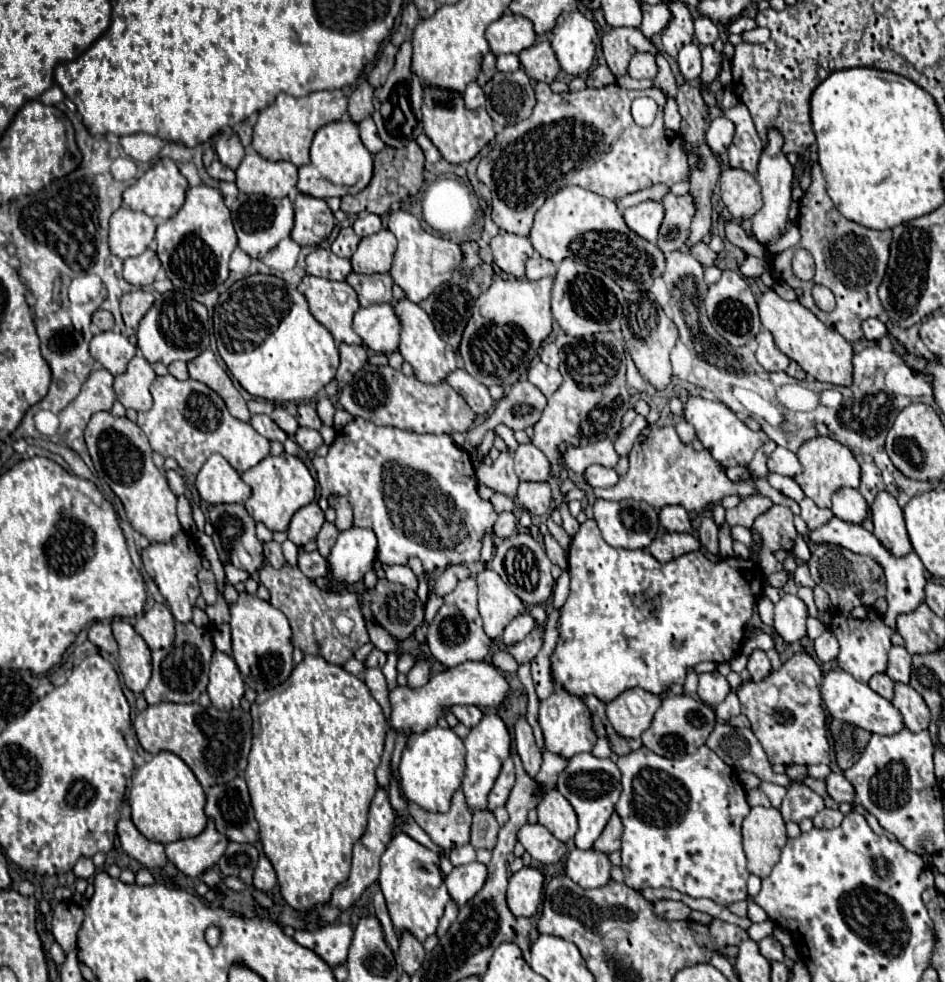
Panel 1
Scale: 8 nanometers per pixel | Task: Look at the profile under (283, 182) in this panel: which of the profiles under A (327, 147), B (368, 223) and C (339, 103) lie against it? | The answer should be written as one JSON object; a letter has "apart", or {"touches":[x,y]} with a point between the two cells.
{"A":{"touches":[297,177]},"B":"apart","C":{"touches":[275,160]}}

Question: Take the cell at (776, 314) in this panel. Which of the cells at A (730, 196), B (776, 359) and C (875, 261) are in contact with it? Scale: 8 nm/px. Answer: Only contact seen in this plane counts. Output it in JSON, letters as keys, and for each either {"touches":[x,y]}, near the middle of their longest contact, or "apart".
{"A":"apart","B":{"touches":[775,343]},"C":{"touches":[823,322]}}

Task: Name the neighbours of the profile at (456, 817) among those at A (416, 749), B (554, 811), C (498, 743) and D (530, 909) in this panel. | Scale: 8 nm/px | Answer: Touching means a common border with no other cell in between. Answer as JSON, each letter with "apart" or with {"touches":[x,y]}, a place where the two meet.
{"A":{"touches":[435,812]},"B":"apart","C":{"touches":[466,800]},"D":"apart"}

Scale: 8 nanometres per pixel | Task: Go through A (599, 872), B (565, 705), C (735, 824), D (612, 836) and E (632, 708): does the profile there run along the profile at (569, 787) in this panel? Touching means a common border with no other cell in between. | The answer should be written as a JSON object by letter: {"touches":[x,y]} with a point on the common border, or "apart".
{"A":{"touches":[583,849]},"B":{"touches":[578,754]},"C":{"touches":[620,785]},"D":{"touches":[602,830]},"E":"apart"}

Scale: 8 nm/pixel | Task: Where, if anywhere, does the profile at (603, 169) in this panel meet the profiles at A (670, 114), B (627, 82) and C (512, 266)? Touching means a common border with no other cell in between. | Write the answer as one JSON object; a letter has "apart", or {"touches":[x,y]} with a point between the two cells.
{"A":{"touches":[663,120]},"B":{"touches":[632,90]},"C":{"touches":[513,233]}}

